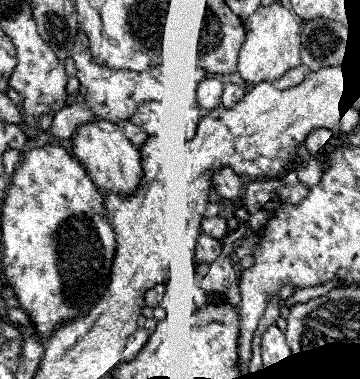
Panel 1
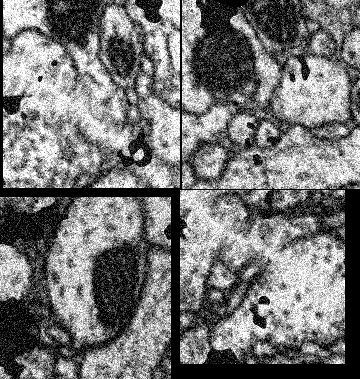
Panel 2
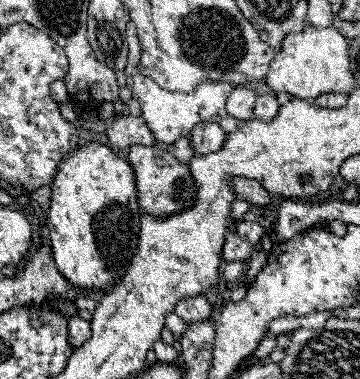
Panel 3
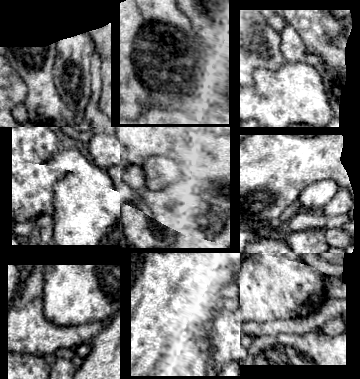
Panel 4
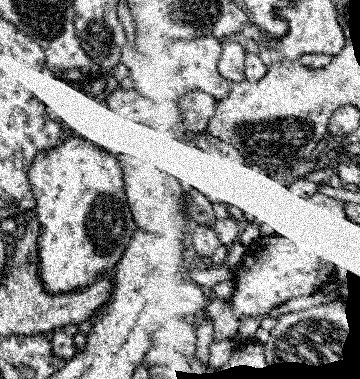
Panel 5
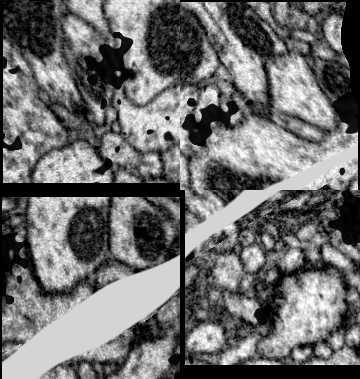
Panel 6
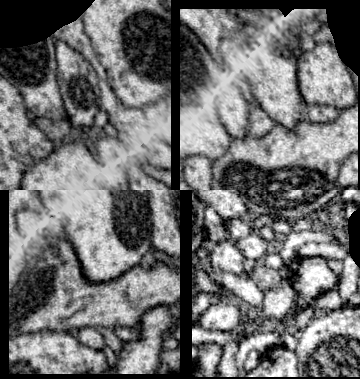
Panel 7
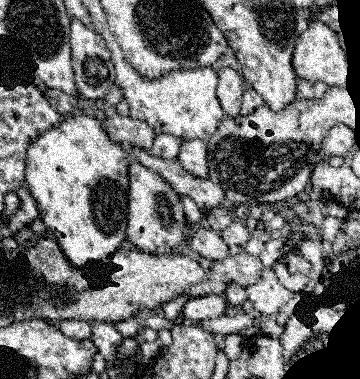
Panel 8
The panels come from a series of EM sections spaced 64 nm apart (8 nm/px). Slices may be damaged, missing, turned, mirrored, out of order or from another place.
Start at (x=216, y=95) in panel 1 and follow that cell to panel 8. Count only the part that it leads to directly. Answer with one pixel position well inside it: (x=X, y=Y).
(x=230, y=88)

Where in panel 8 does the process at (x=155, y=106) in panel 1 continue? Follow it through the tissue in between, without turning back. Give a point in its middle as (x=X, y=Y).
(x=193, y=156)

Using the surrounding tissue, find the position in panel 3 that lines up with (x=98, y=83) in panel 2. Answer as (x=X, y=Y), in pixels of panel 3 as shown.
(x=88, y=65)

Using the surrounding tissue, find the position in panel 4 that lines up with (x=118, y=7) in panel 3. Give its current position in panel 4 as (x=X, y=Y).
(x=85, y=40)

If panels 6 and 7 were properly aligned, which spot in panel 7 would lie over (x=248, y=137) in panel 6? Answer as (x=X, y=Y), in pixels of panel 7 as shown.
(x=273, y=142)

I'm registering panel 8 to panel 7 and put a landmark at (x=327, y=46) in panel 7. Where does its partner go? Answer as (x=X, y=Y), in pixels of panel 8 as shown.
(x=320, y=27)

